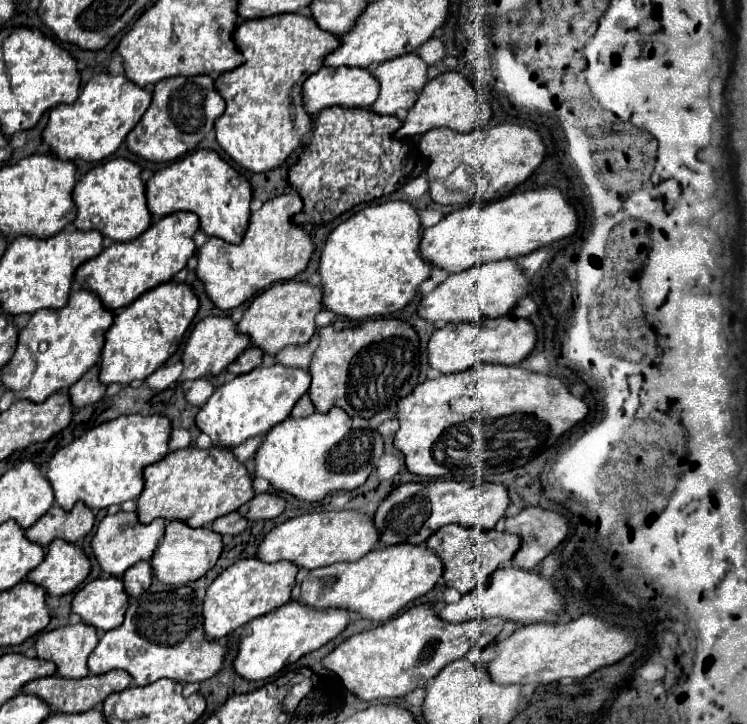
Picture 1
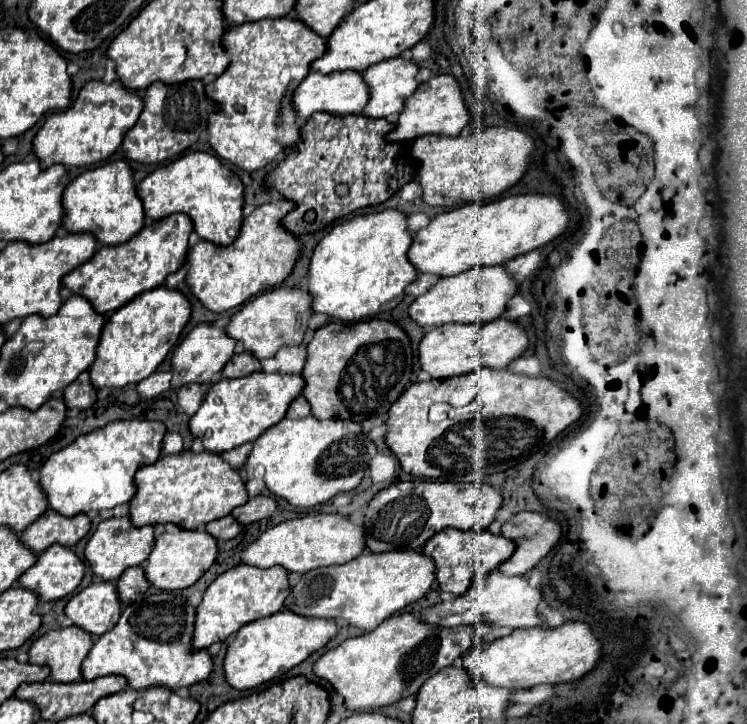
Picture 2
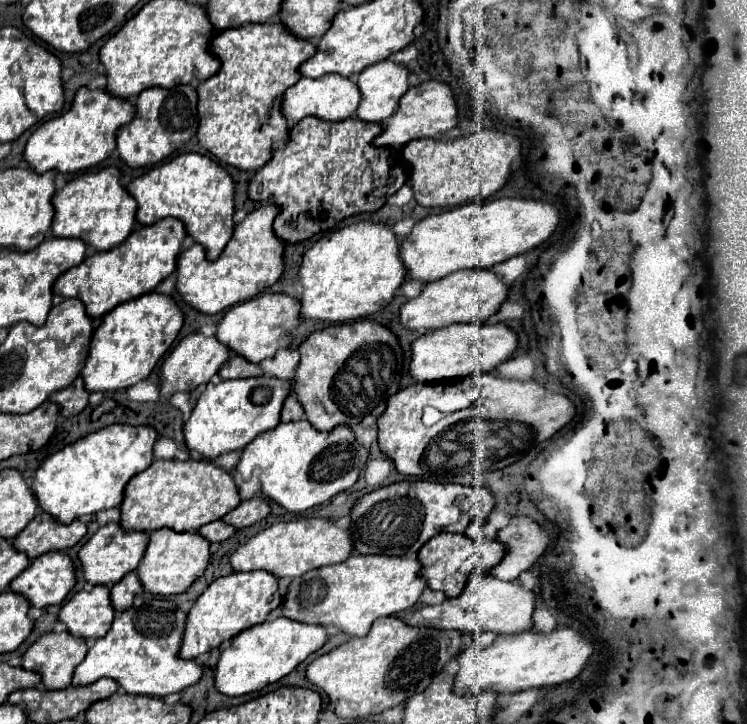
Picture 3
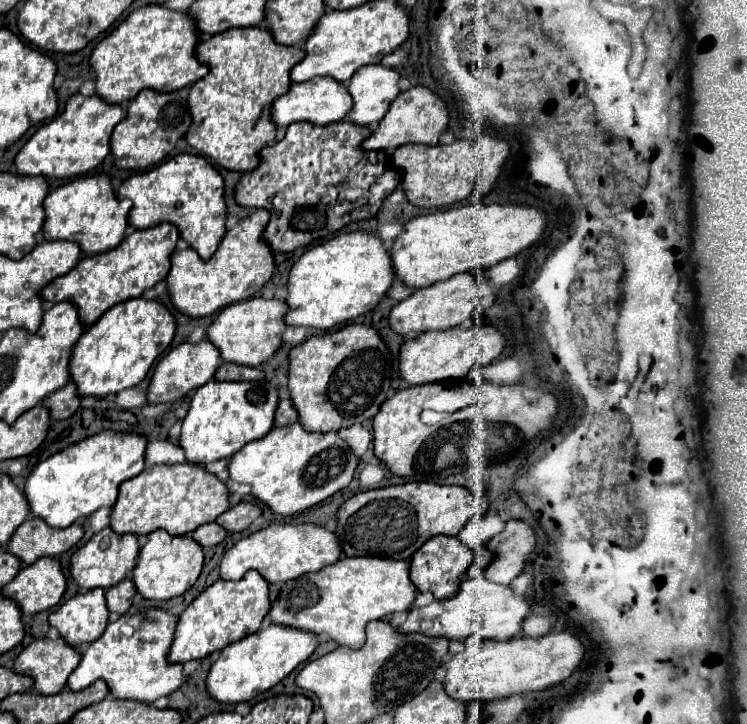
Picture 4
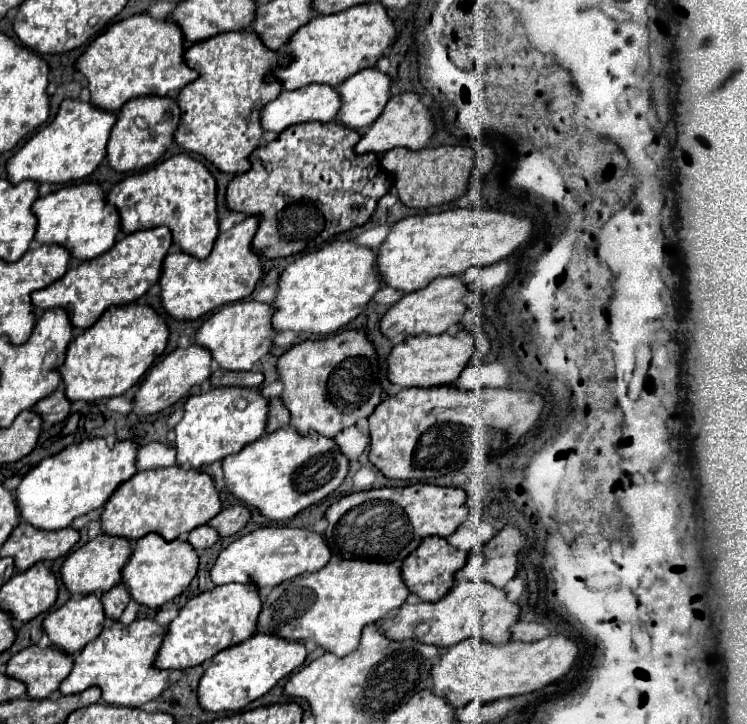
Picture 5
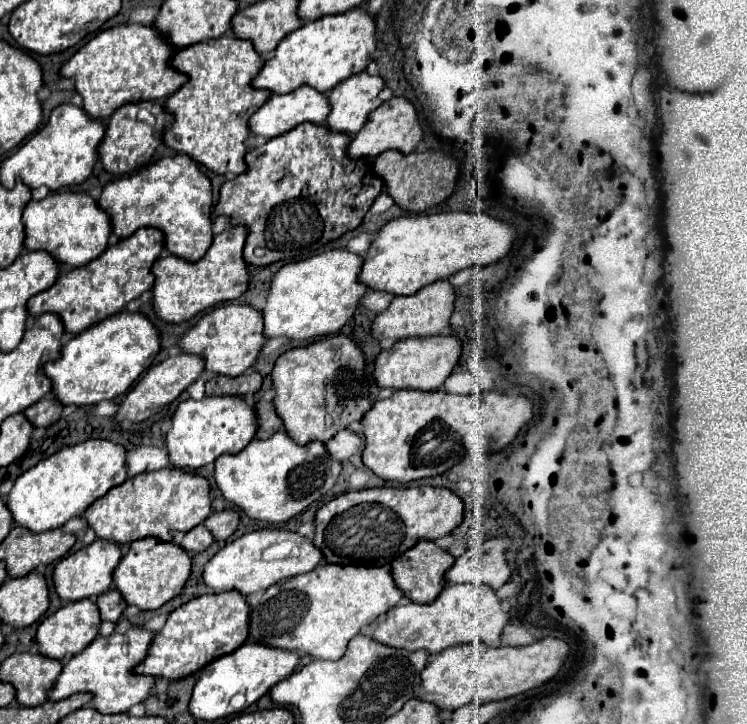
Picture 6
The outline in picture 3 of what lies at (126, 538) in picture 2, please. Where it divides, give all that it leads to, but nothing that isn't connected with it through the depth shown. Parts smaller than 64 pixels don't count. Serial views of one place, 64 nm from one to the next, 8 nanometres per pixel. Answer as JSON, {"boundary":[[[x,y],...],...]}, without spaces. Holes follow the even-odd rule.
{"boundary":[[[118,522],[102,526],[78,552],[86,580],[90,584],[116,584],[126,572],[136,570],[140,556],[144,556],[144,544],[148,544],[148,532],[126,532]]]}

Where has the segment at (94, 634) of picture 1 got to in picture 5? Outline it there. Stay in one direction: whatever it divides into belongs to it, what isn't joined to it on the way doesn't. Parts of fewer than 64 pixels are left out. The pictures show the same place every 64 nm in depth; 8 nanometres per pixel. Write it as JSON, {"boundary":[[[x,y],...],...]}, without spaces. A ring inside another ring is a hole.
{"boundary":[[[28,646],[10,658],[6,668],[8,676],[28,686],[28,696],[34,700],[56,696],[60,680],[68,672],[72,672],[72,656],[52,646]]]}

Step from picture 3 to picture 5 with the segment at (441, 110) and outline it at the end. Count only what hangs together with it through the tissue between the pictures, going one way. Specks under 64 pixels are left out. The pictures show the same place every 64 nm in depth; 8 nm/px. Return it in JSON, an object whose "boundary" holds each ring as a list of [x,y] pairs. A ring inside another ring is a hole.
{"boundary":[[[404,92],[404,94],[392,96],[388,100],[380,118],[370,126],[368,132],[364,132],[364,136],[360,138],[360,142],[356,144],[354,150],[358,154],[366,154],[366,152],[384,154],[396,146],[420,150],[430,144],[430,140],[434,136],[434,128],[436,128],[436,118],[434,118],[432,110],[422,102],[422,98],[416,92]]]}

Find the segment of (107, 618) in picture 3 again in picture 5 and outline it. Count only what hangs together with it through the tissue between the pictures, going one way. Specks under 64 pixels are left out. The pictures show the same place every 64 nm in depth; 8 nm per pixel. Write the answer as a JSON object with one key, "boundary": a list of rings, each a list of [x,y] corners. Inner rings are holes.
{"boundary":[[[96,594],[82,596],[80,600],[70,598],[62,608],[50,612],[44,618],[44,632],[50,636],[52,646],[56,646],[68,654],[74,654],[74,652],[80,652],[88,642],[92,642],[104,630],[104,618],[106,618],[104,606],[100,604],[100,598]]]}

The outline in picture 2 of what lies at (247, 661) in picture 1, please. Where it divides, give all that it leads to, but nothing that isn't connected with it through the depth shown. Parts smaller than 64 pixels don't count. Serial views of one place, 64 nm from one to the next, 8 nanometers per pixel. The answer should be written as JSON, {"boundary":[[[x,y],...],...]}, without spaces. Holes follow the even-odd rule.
{"boundary":[[[280,610],[272,616],[260,618],[252,624],[240,628],[238,636],[228,644],[228,654],[224,660],[224,674],[230,686],[238,690],[260,686],[268,680],[278,678],[292,666],[304,662],[312,652],[320,650],[338,634],[336,620],[306,618],[292,610]]]}

